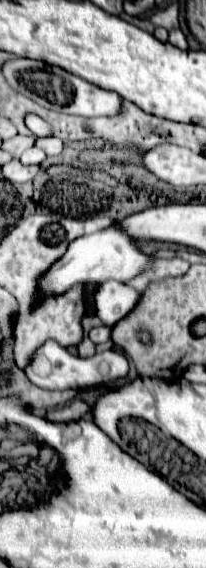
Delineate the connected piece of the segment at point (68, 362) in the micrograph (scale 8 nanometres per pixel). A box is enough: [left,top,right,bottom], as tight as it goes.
[24,341,128,389]

